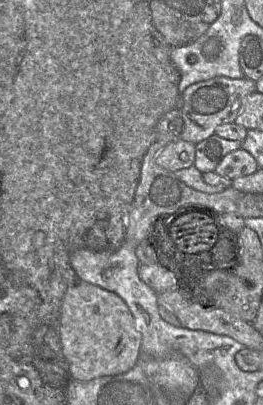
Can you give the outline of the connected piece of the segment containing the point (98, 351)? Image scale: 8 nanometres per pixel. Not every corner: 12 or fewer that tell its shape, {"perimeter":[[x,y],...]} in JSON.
{"perimeter":[[78,280],[61,306],[72,380],[131,370],[142,336],[114,292]]}

